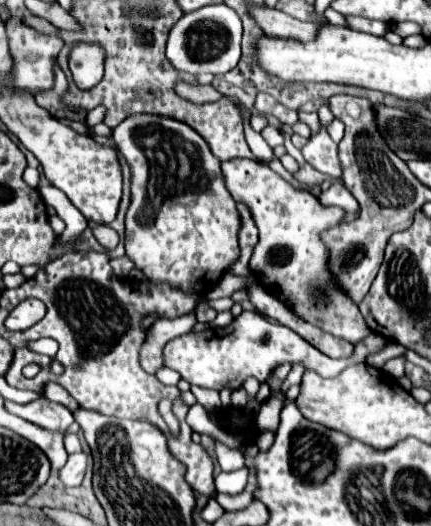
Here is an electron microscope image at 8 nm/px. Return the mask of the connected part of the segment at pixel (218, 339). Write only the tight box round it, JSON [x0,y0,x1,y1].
[163,310,387,388]

